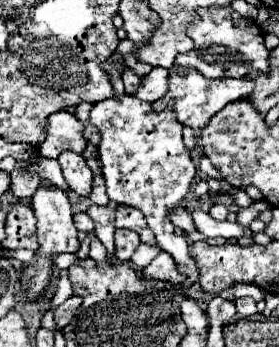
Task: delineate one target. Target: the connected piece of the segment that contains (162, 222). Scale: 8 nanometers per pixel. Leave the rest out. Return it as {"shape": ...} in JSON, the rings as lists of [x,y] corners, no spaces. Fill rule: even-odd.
{"shape":[[[122,94],[94,104],[88,122],[100,132],[98,160],[102,164],[108,198],[116,204],[138,208],[146,216],[148,228],[154,232],[158,246],[172,254],[180,270],[188,276],[184,286],[194,284],[198,280],[196,262],[188,254],[188,242],[184,236],[174,234],[174,226],[170,222],[170,212],[182,204],[196,172],[190,152],[184,146],[182,124],[176,120],[176,112],[156,112],[152,102]]]}

